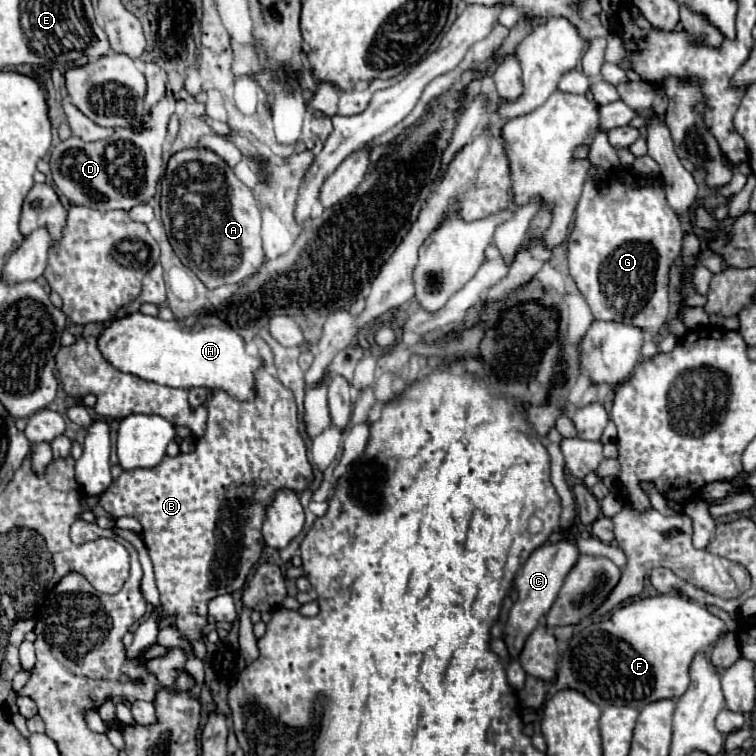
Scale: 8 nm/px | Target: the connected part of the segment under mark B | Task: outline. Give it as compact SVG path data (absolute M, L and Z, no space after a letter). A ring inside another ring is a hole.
M262 368L254 374L254 392L256 398L242 402L230 398L224 390L218 390L208 402L206 434L196 442L192 452L182 452L174 458L164 456L158 466L148 470L138 468L122 472L100 500L100 506L114 518L136 516L142 524L164 616L176 616L174 626L190 638L198 658L204 658L206 654L200 634L208 616L206 604L218 594L232 594L244 586L250 568L262 554L264 542L260 530L274 494L278 490L302 494L314 480L314 472L306 456L306 444L298 432L298 408L292 390Z

